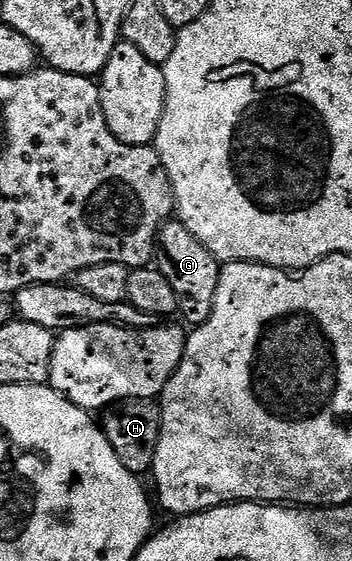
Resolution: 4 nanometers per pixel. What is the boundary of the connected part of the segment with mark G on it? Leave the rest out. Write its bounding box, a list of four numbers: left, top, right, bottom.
[155,218,222,326]

